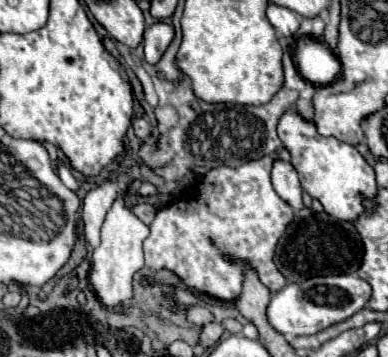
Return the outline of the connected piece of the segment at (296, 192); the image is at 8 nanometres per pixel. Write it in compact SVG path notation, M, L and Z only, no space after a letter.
M275 156L273 170L271 170L271 182L273 182L273 188L277 190L277 194L285 202L289 202L295 210L299 210L303 206L303 202L301 202L301 192L303 190L301 190L297 172L295 172L291 162L285 162L279 156Z

